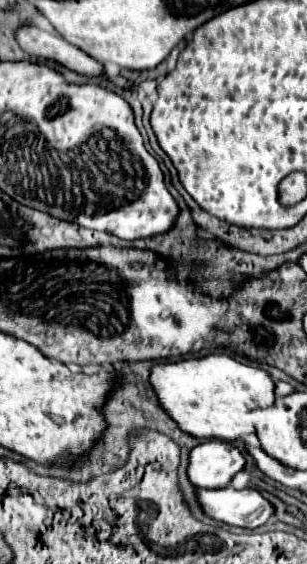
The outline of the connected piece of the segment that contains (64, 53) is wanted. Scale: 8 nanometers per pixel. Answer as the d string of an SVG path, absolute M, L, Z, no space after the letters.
M25 26L25 30L17 32L17 42L21 42L25 52L57 60L75 72L87 76L99 76L105 72L105 68L95 58L85 56L79 48L63 42L63 38L55 30L47 32L37 26Z

